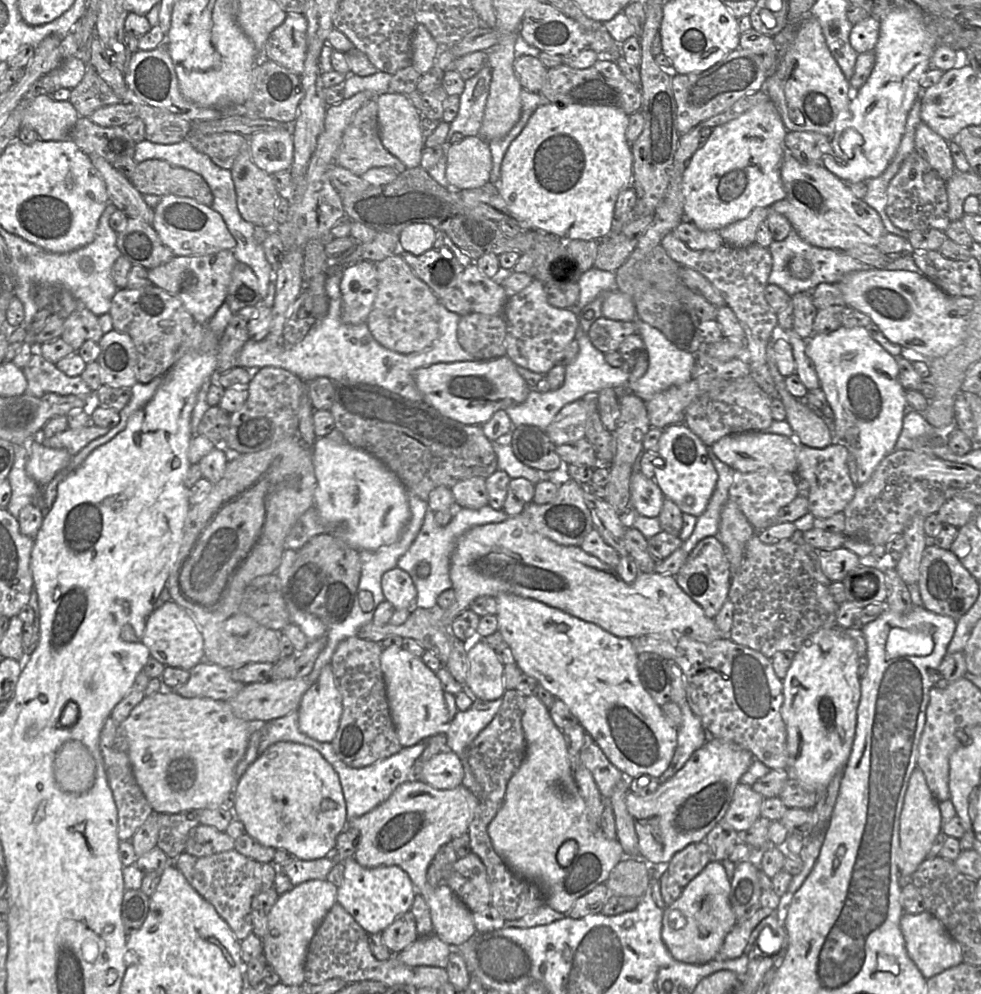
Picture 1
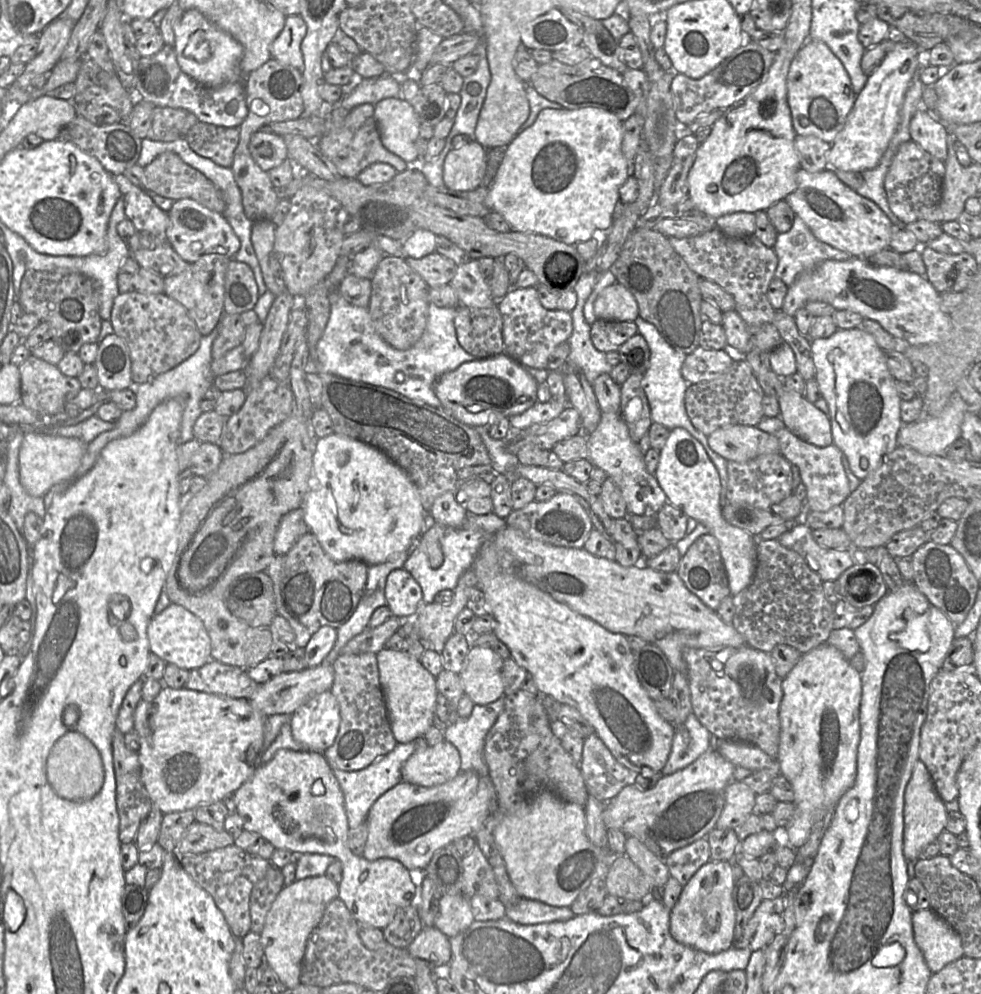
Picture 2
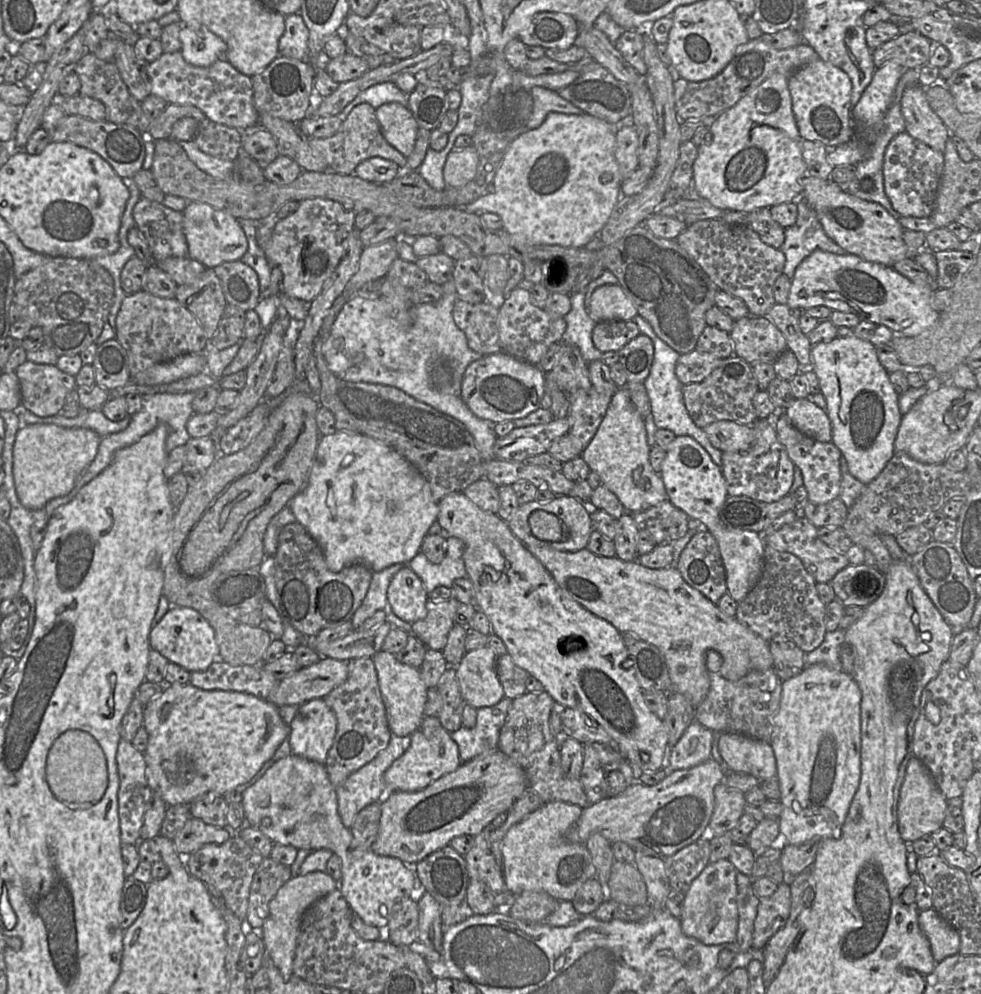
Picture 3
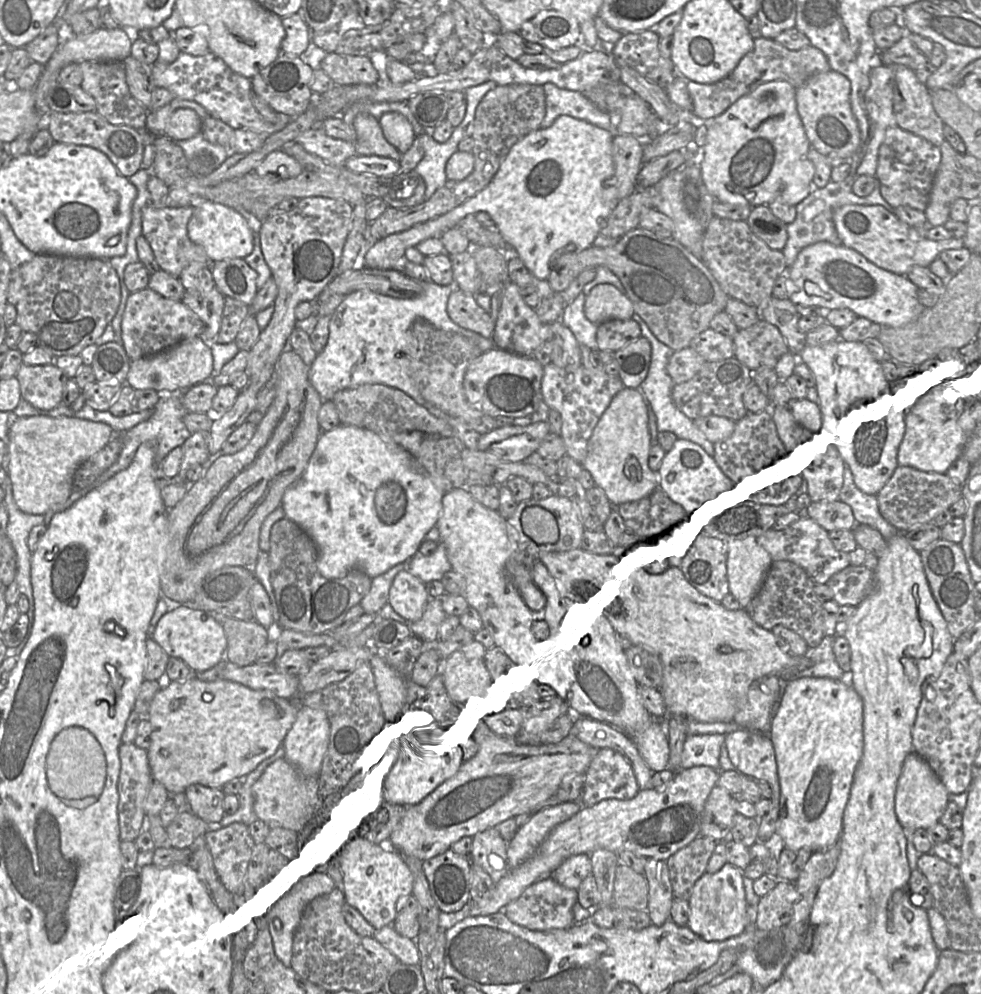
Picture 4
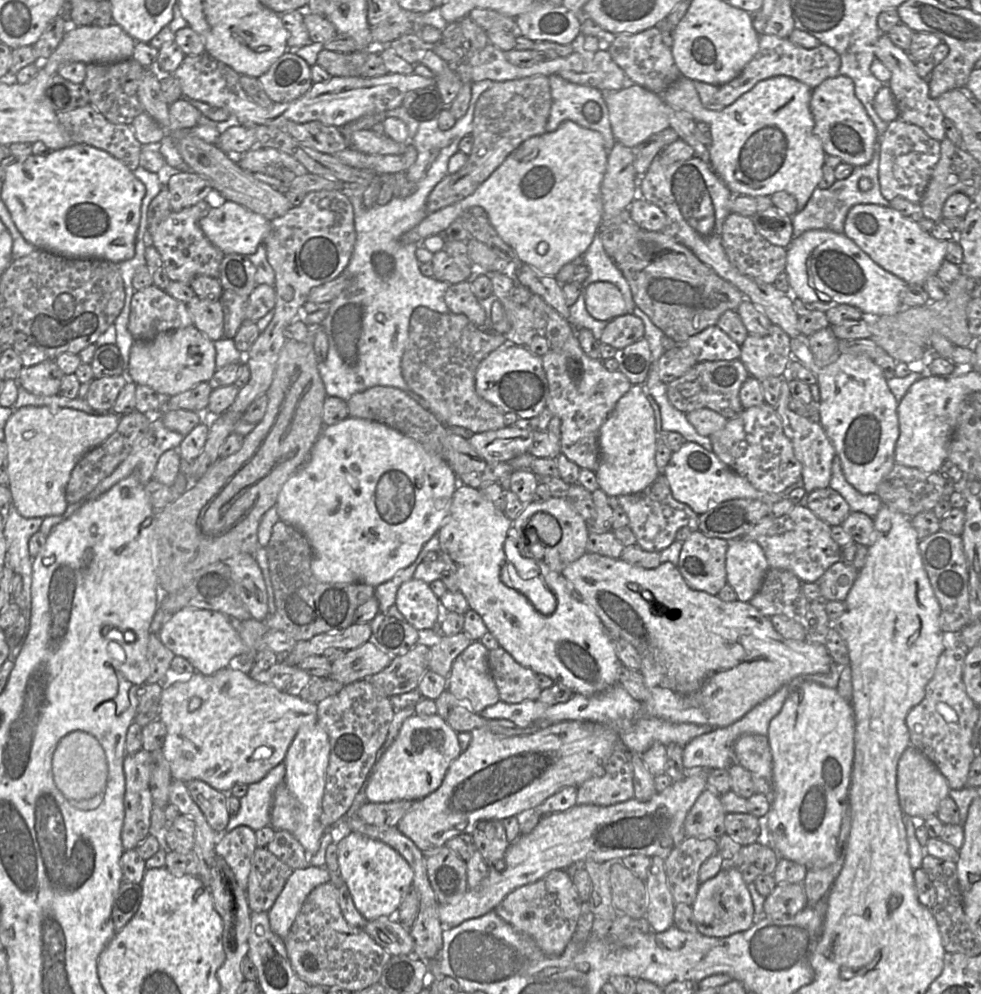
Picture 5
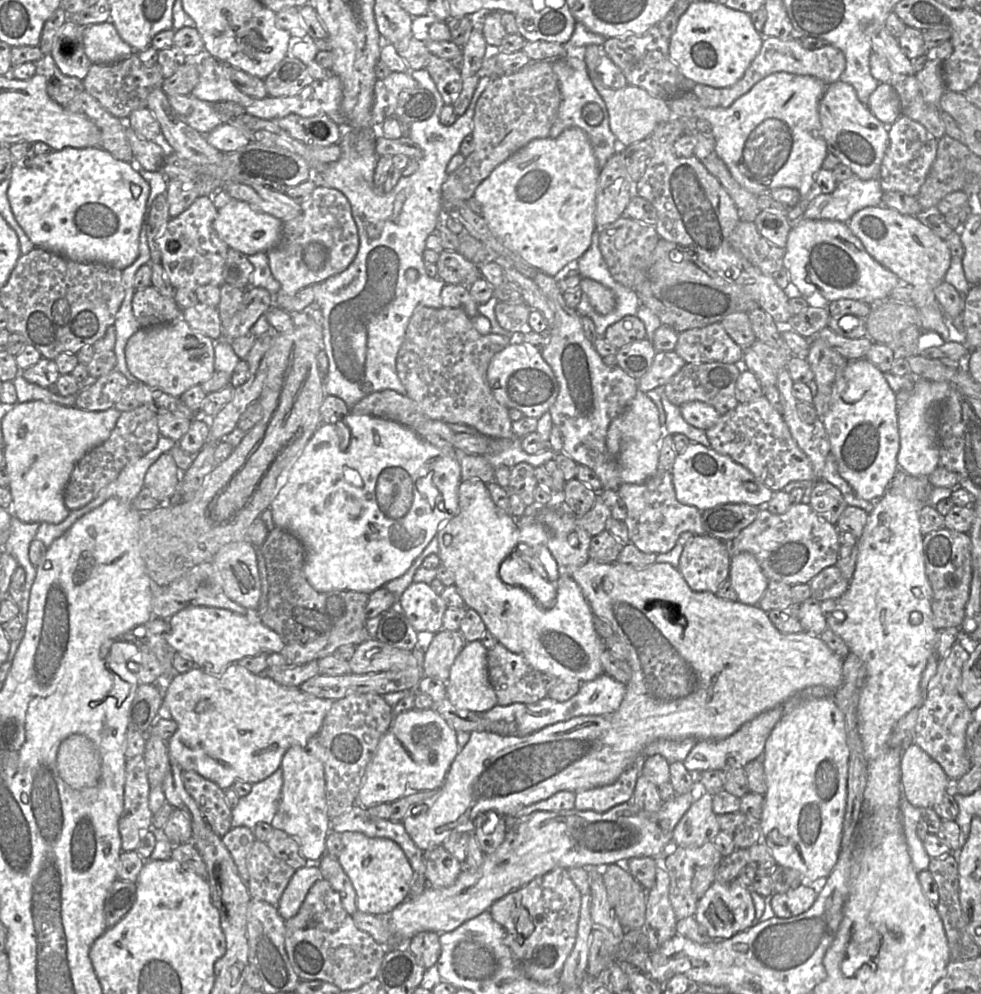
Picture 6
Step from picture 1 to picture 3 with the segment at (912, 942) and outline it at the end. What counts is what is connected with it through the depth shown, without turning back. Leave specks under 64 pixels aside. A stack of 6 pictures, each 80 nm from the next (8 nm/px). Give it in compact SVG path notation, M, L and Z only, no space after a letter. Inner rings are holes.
M934 908L919 912L918 924L930 943L936 963L959 953L960 935Z

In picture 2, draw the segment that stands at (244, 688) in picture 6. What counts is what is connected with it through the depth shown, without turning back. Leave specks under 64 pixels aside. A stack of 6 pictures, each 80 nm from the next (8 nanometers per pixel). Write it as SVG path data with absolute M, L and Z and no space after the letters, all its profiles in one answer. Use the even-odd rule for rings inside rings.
M162 687L162 690L151 700L141 700L134 712L134 731L139 736L140 748L138 759L140 763L140 777L153 805L157 806L163 814L194 810L203 804L211 804L221 801L227 794L234 793L246 782L255 770L261 765L261 757L264 753L264 723L266 716L255 710L247 699L232 699L225 696L208 694L182 687L173 689Z

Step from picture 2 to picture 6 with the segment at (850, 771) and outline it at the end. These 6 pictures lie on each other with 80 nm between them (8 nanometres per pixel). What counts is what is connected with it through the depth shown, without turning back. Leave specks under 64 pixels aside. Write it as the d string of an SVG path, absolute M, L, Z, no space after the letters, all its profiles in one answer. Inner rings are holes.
M833 697L804 701L780 718L766 741L763 767L767 791L757 843L770 848L778 865L798 871L803 883L818 886L838 860L849 756L844 715Z

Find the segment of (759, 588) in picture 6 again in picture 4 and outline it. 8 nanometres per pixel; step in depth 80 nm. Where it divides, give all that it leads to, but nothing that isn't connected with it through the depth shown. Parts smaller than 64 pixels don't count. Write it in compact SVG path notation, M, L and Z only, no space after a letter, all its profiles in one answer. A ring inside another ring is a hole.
M752 534L731 536L723 542L729 592L745 608L759 586L771 558Z

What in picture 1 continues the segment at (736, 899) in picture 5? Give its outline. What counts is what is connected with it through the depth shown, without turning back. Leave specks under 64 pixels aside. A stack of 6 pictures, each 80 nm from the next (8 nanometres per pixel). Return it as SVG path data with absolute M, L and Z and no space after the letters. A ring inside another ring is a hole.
M710 860L682 889L679 898L665 907L661 937L674 959L688 964L704 964L715 958L726 935L737 923L730 891L731 881L724 866Z

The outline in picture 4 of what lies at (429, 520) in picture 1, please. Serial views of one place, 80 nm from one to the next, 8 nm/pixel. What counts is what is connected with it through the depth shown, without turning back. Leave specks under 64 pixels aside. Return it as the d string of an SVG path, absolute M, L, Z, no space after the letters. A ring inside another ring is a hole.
M439 542L437 552L432 557L425 557L419 551L410 558L410 567L408 571L419 578L426 586L433 582L442 582L454 571L450 561L448 550Z

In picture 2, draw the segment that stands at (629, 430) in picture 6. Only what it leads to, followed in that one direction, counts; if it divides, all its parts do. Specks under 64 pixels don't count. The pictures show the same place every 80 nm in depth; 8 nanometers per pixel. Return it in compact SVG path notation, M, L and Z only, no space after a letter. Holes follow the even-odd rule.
M601 412L600 422L593 433L587 437L588 459L593 466L606 472L615 484L620 488L626 502L626 511L629 514L656 516L659 510L667 502L665 492L660 487L654 474L650 474L645 466L644 454L638 443L634 442L629 434L629 429L619 413Z

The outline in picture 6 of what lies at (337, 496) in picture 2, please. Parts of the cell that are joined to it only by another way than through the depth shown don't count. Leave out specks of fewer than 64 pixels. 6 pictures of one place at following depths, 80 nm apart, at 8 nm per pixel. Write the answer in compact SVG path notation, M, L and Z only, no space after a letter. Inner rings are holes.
M349 413L334 423L322 423L318 427L295 462L287 483L273 499L269 509L275 526L290 532L302 543L305 550L304 575L316 591L323 593L349 590L370 595L389 581L403 575L437 536L441 526L458 514L458 487L461 481L461 466L458 460L422 439L415 431L394 421Z

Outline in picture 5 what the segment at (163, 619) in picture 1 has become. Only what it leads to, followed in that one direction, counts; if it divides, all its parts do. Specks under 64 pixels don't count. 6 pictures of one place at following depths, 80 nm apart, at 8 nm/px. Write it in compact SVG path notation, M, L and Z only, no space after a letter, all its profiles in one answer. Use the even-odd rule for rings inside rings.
M183 608L167 615L158 637L175 656L185 658L195 672L205 676L227 668L234 657L244 652L244 644L234 626L234 620L219 611Z

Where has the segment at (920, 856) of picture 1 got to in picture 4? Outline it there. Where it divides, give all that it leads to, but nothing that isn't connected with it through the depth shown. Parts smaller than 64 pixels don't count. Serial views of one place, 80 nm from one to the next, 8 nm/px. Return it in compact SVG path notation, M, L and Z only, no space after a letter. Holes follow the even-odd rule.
M910 752L903 763L895 795L895 813L906 830L929 829L940 821L948 804L949 792L928 762L916 752Z

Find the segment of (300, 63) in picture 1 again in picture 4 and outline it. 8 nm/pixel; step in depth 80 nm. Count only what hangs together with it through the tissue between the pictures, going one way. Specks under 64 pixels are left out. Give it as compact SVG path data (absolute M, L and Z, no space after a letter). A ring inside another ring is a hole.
M299 13L282 18L285 37L281 43L281 52L299 57L312 42L311 30Z

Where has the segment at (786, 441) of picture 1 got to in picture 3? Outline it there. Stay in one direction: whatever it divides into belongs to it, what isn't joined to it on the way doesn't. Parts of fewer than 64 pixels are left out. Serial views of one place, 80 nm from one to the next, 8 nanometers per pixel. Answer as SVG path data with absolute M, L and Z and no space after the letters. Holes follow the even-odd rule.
M723 420L702 429L711 444L721 452L744 452L754 444L753 425Z

